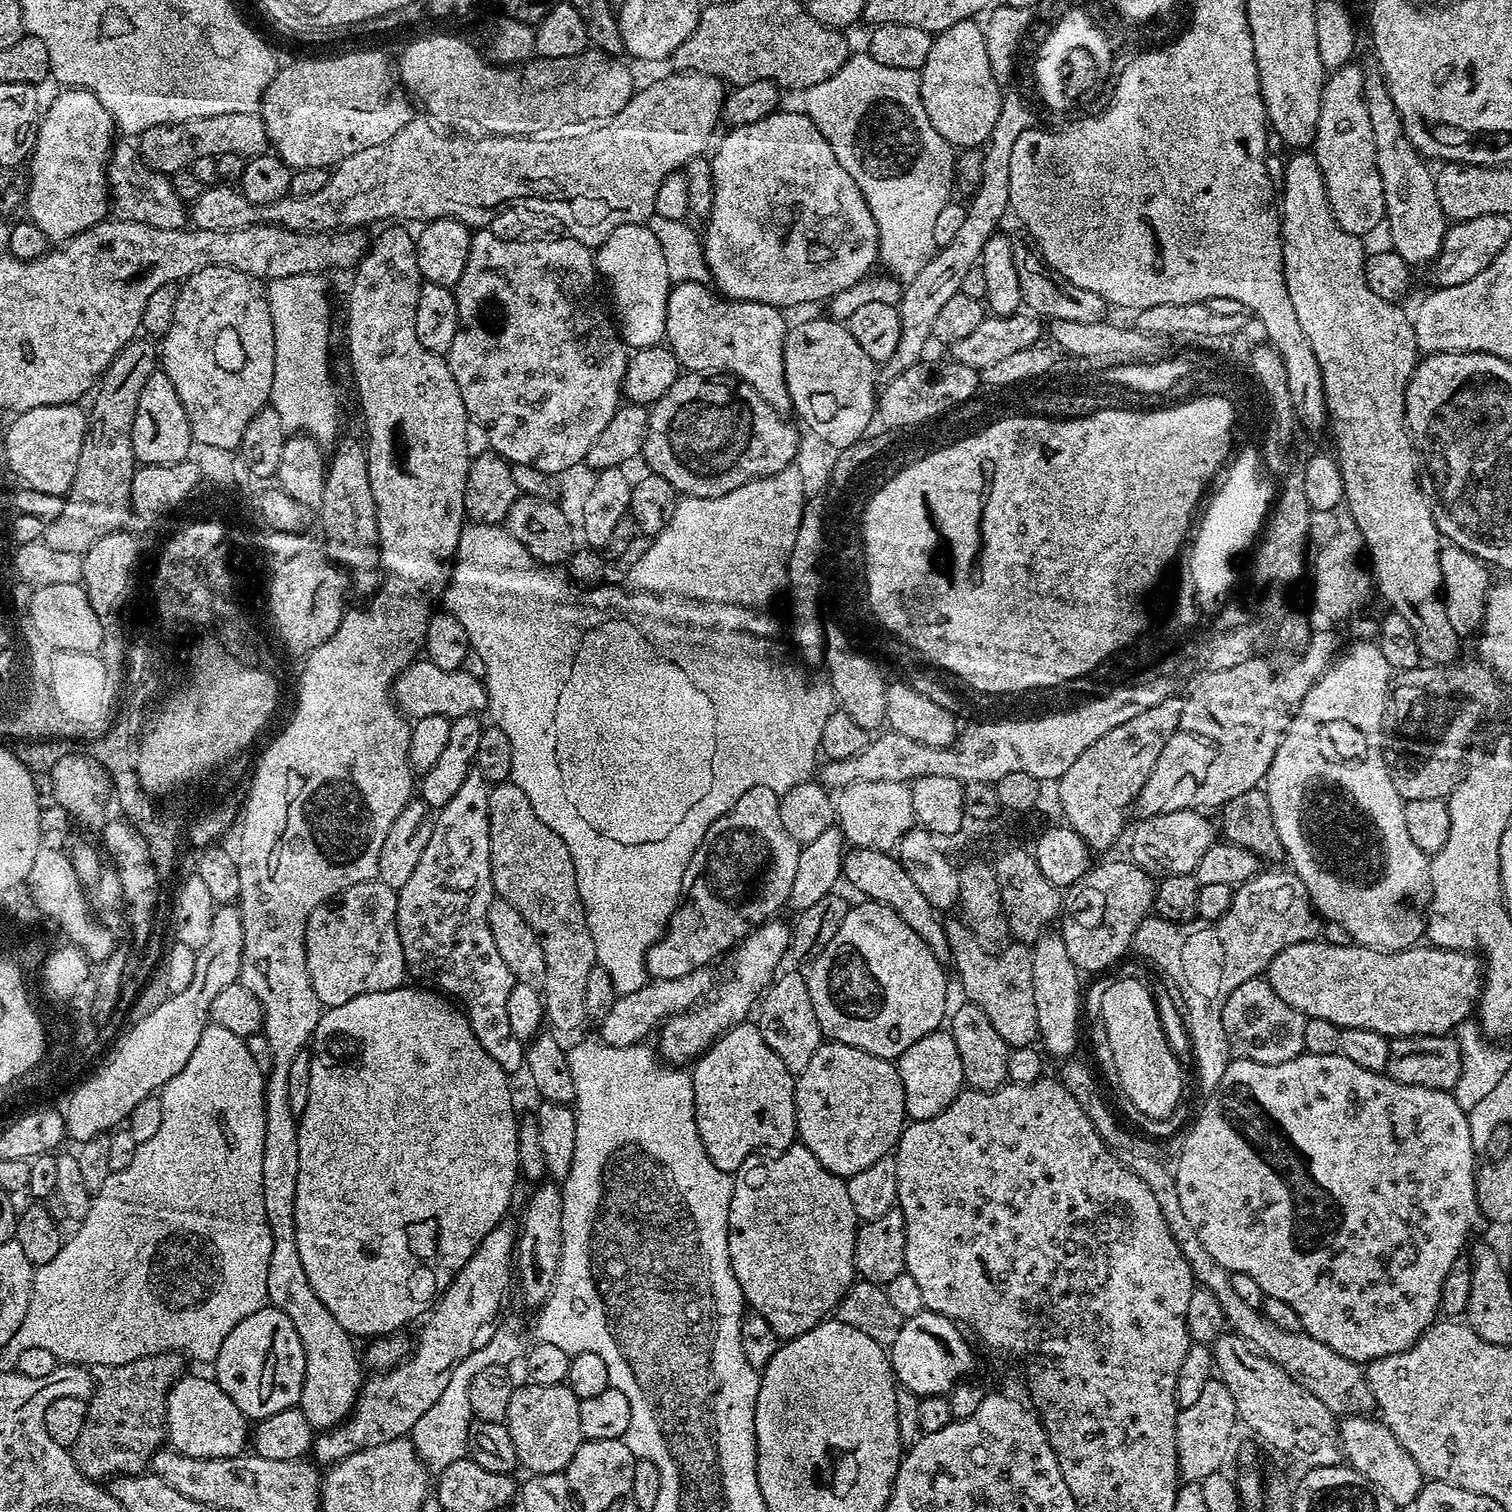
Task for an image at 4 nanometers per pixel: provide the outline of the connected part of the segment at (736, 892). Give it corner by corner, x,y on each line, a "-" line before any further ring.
754,786
754,790
746,790
746,794
734,802
732,809
714,821
710,830
706,830
702,842
690,858
682,878
680,903
668,919
663,936
648,947
644,965
649,977
654,980
680,980
682,974
690,974
690,970
707,968
715,956
734,948
755,925
773,917
778,908
791,901
800,850
801,845
796,844
794,838
786,834
786,826
782,826
778,793
770,790
770,786

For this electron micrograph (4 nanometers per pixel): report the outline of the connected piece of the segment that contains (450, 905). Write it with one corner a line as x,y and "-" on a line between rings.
477,767
466,774
466,782
458,789
458,794
446,802
446,806
435,813
436,825
430,834
430,842
426,842
426,850
422,850
422,858
418,858
418,867
406,886
396,893
396,925
398,938
402,942
404,962
409,973
412,972
420,980
433,980
441,993
458,1001
459,1007
468,1017
468,1025
474,1030
474,1038
498,1062
504,1072
515,1074
525,1067
525,1041
514,1036
507,1018
507,1002
513,986
510,966
502,962
502,954
498,954
498,946
494,946
494,934
490,934
488,911
496,896
496,887
492,881
490,866
490,806
488,805
488,789
490,785

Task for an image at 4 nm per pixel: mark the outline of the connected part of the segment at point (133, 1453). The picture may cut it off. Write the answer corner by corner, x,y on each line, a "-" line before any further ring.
159,1352
125,1364
105,1364
94,1372
94,1387
88,1400
86,1426
74,1446
80,1473
92,1482
104,1482
114,1476
139,1476
152,1463
152,1455
161,1451
168,1426
168,1395
177,1380
185,1375
185,1357
179,1352

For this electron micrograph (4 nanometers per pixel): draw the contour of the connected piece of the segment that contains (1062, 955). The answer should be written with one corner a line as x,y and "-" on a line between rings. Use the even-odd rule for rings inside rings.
1048,930
1031,945
1034,970
1034,1002
1036,1003
1036,1030
1044,1039
1042,1048
1049,1057
1068,1058
1082,1040
1082,984
1081,973
1066,950
1066,942
1059,931

